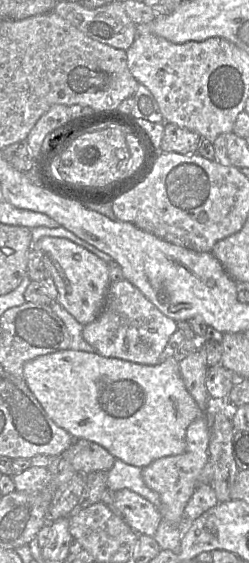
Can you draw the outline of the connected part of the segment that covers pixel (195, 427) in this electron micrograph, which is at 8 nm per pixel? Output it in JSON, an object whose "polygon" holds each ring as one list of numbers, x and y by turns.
{"polygon":[[204,415,195,419,186,430,186,448,179,455,166,456,153,461,148,466,142,468,142,478,145,484,159,494,160,506,158,507,162,519,172,525,179,525,184,518,184,509,192,497,195,489,200,483,208,483,208,471,206,464,208,462,209,428]]}

